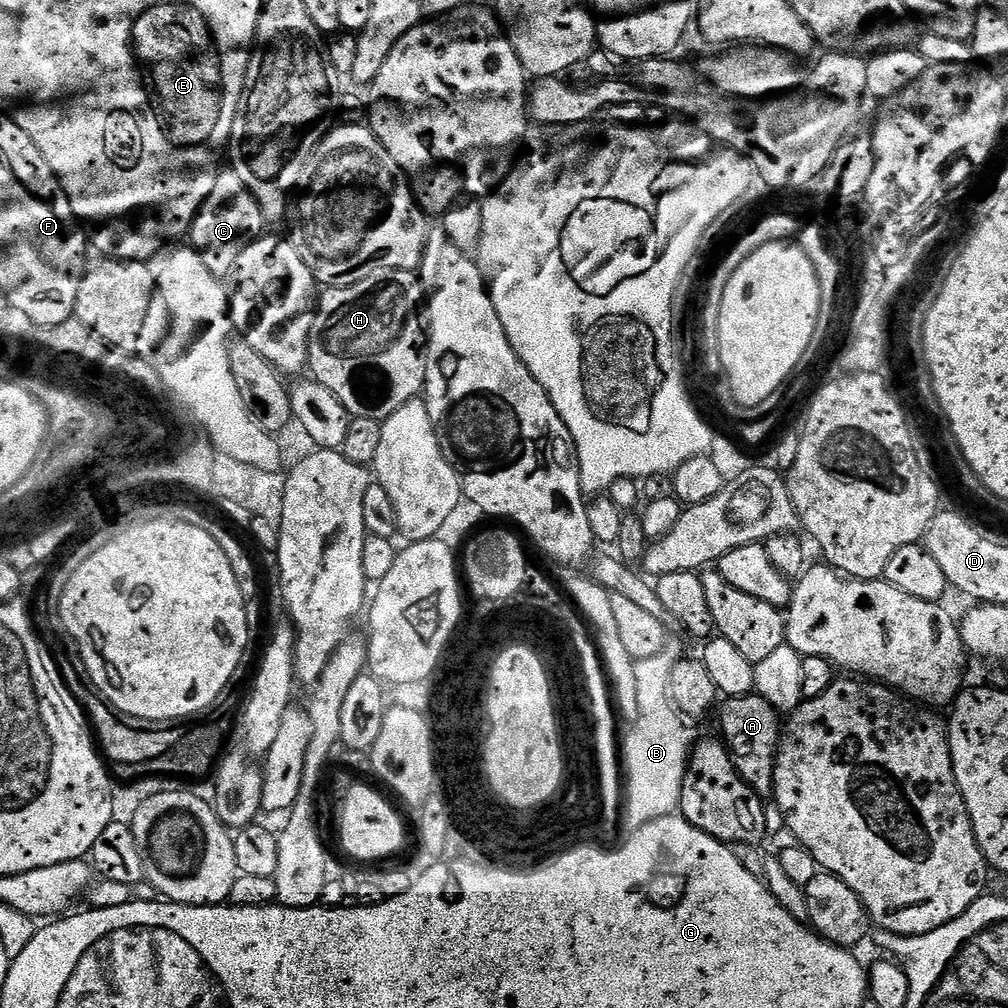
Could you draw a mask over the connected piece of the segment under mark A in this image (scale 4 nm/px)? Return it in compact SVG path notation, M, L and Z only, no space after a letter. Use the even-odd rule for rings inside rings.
M755 694L734 696L723 701L724 717L720 724L724 727L723 739L730 745L732 761L738 774L762 798L773 795L776 747L780 745L782 716L766 702L766 698Z

